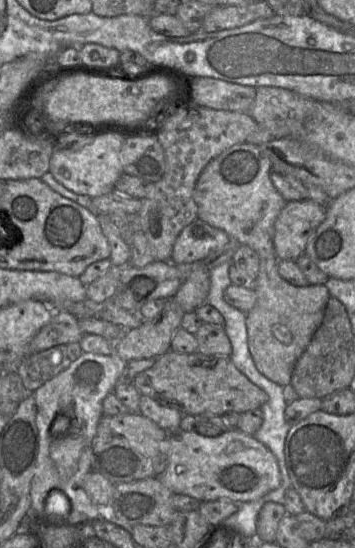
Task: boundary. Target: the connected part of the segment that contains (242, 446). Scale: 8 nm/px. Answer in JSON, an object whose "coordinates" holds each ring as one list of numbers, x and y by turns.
{"coordinates":[[240,430,206,437,196,431,167,432,167,465,157,476,173,494,183,494,200,502,228,499,236,503,257,500,281,484,278,462,261,442]]}

